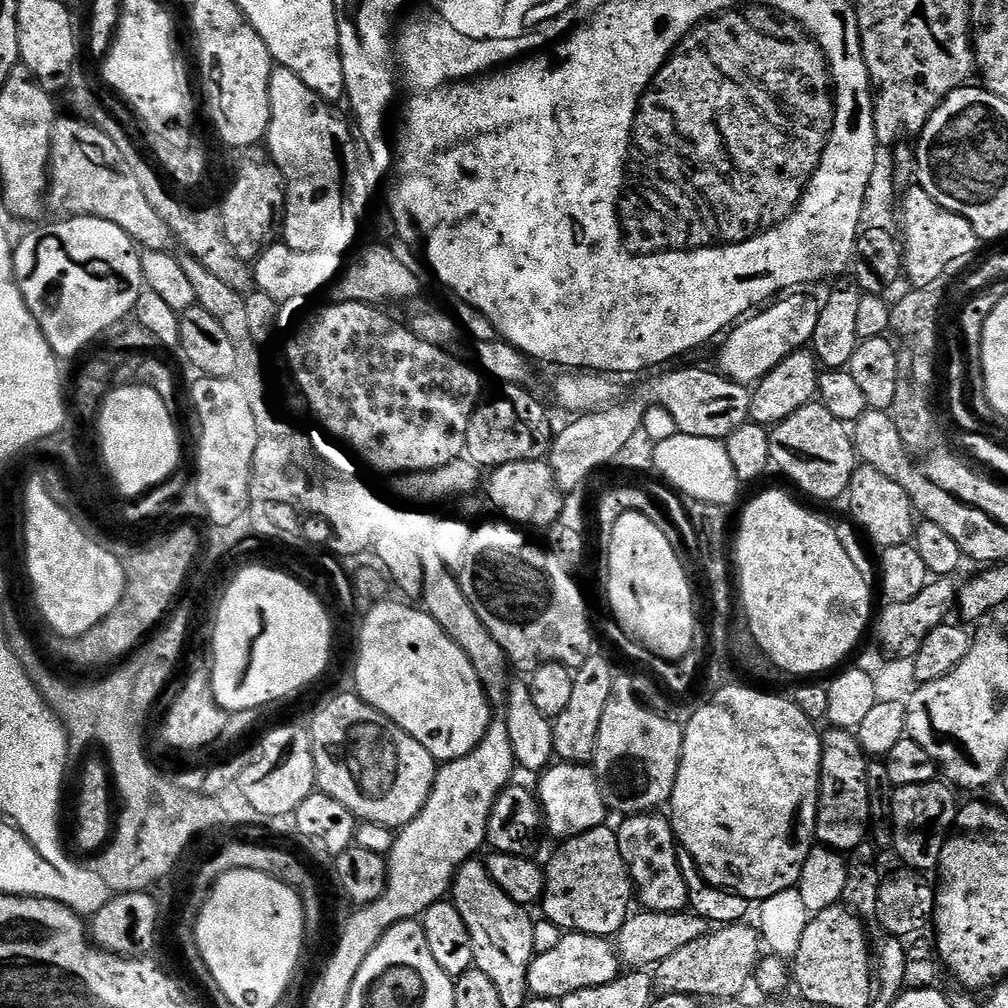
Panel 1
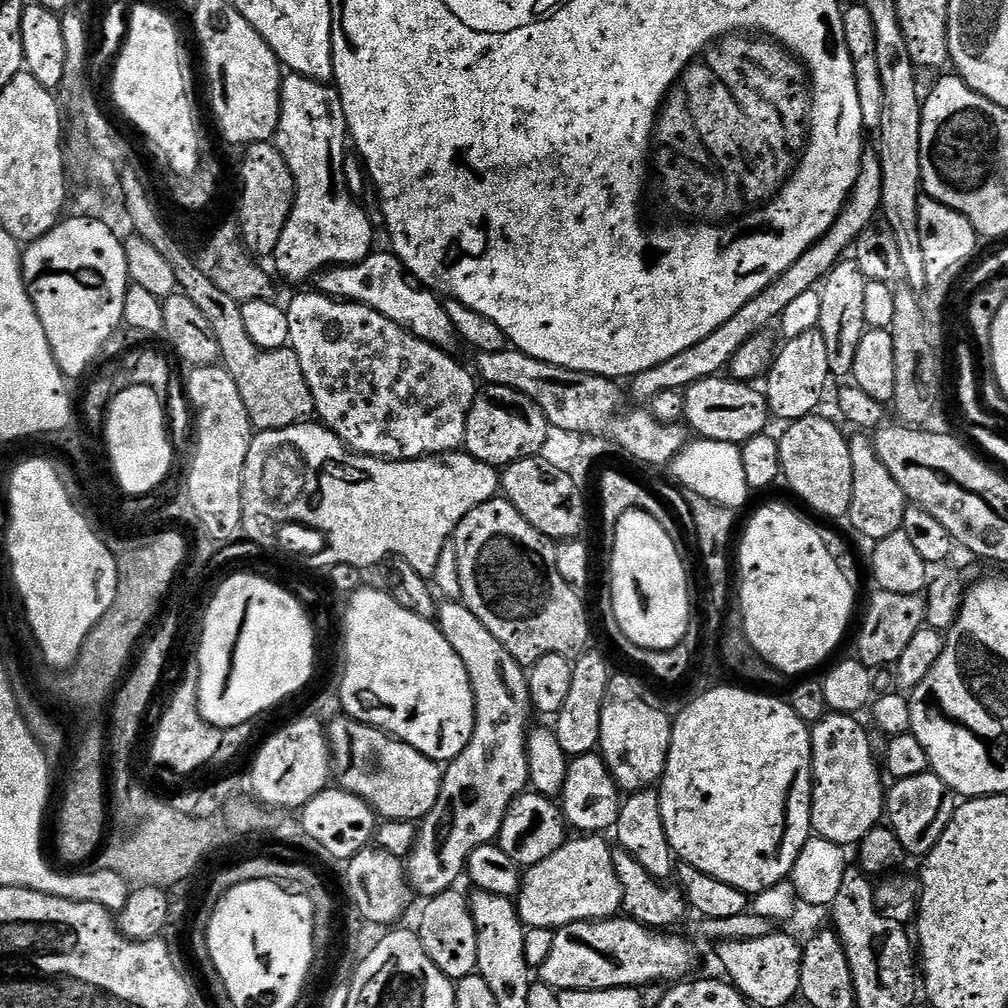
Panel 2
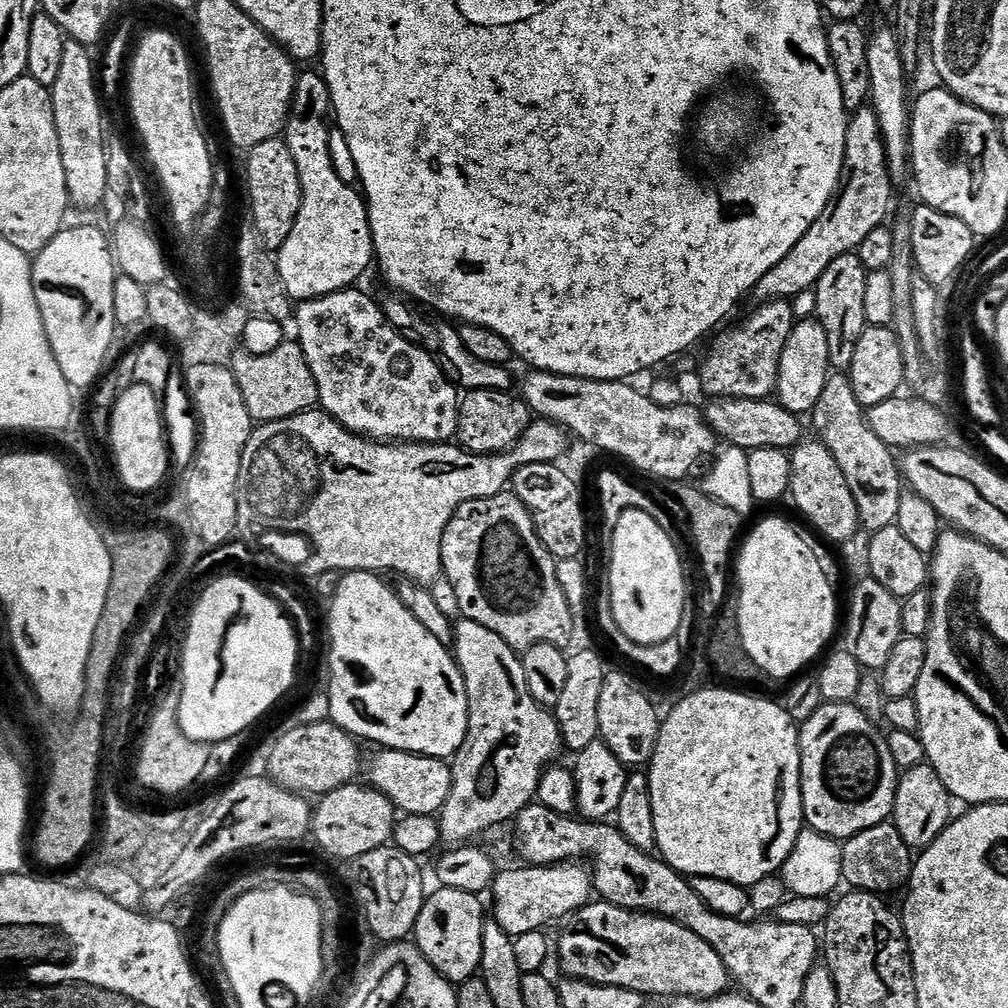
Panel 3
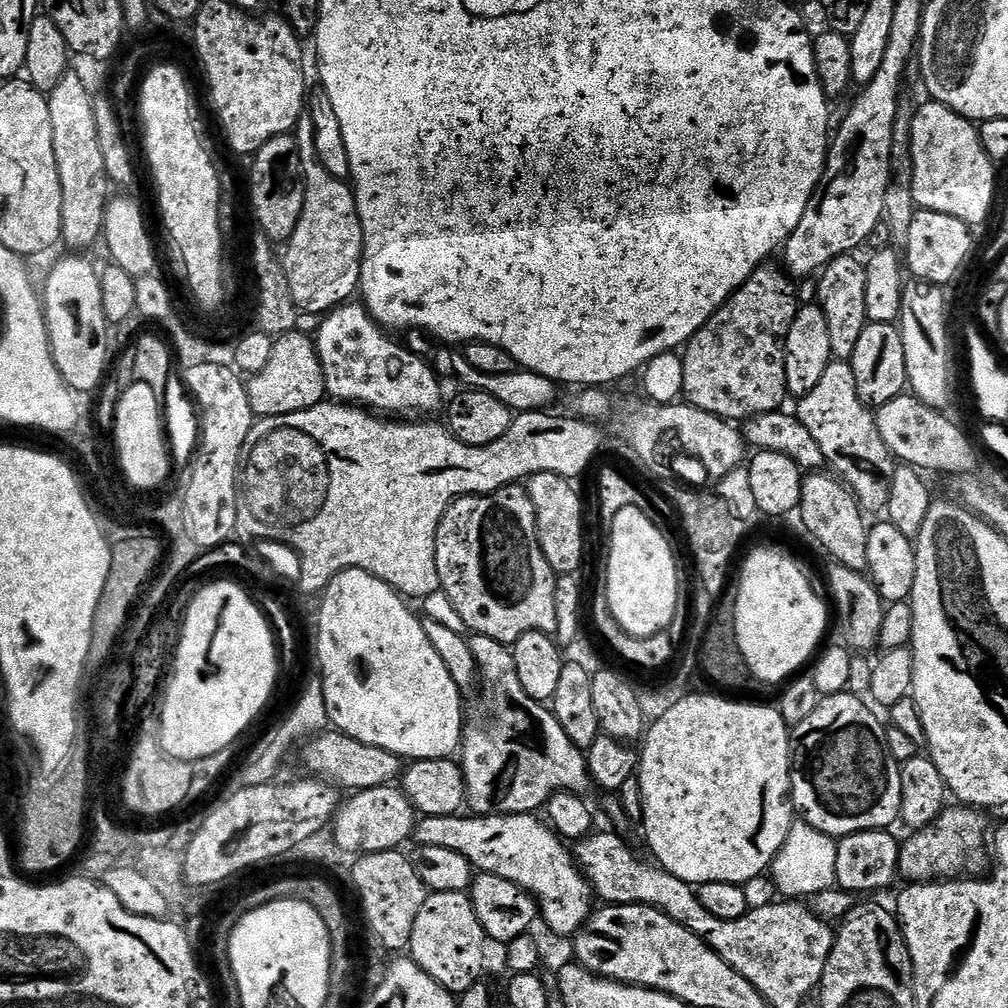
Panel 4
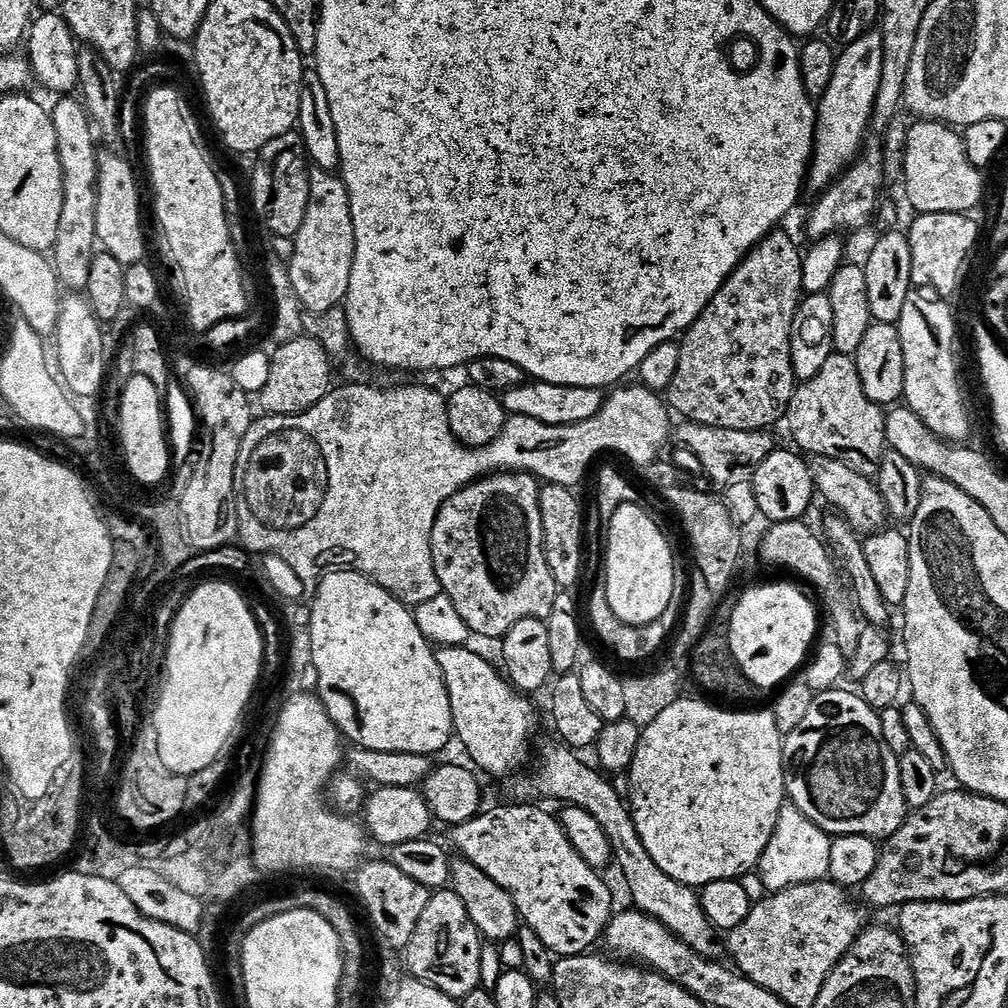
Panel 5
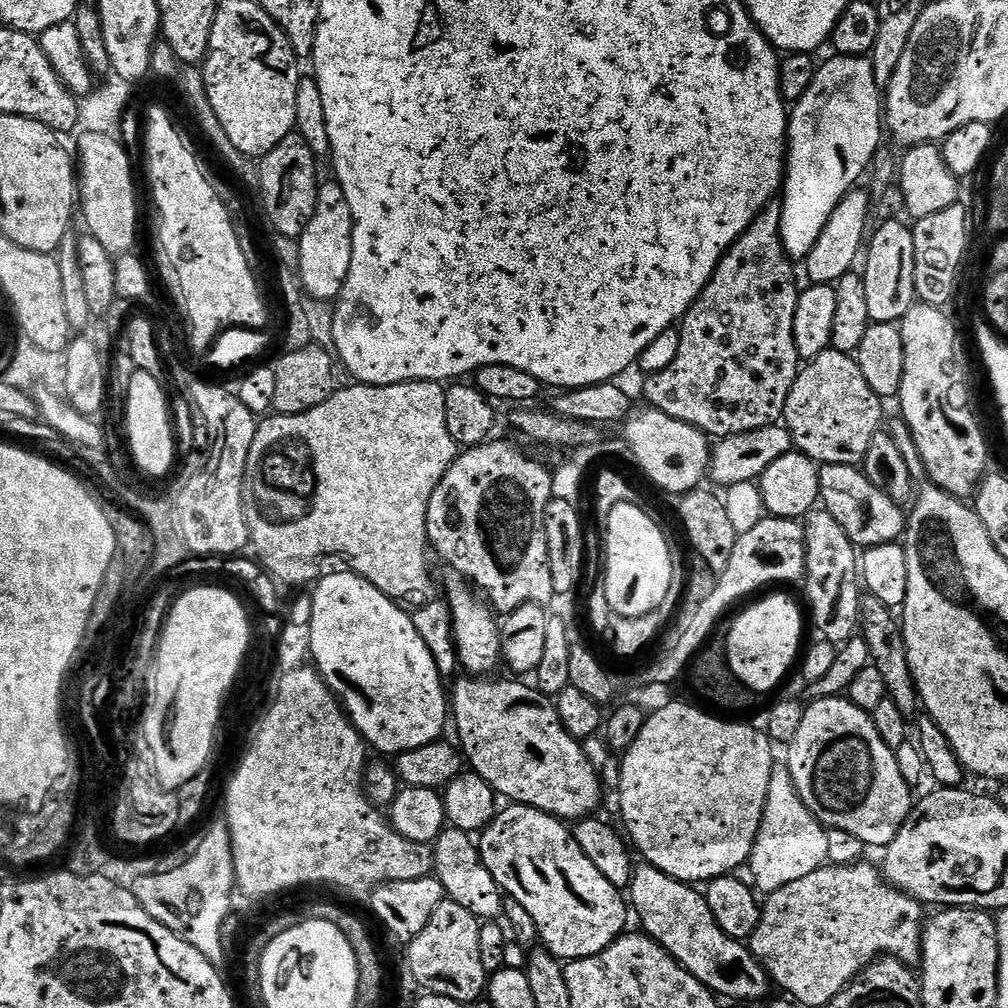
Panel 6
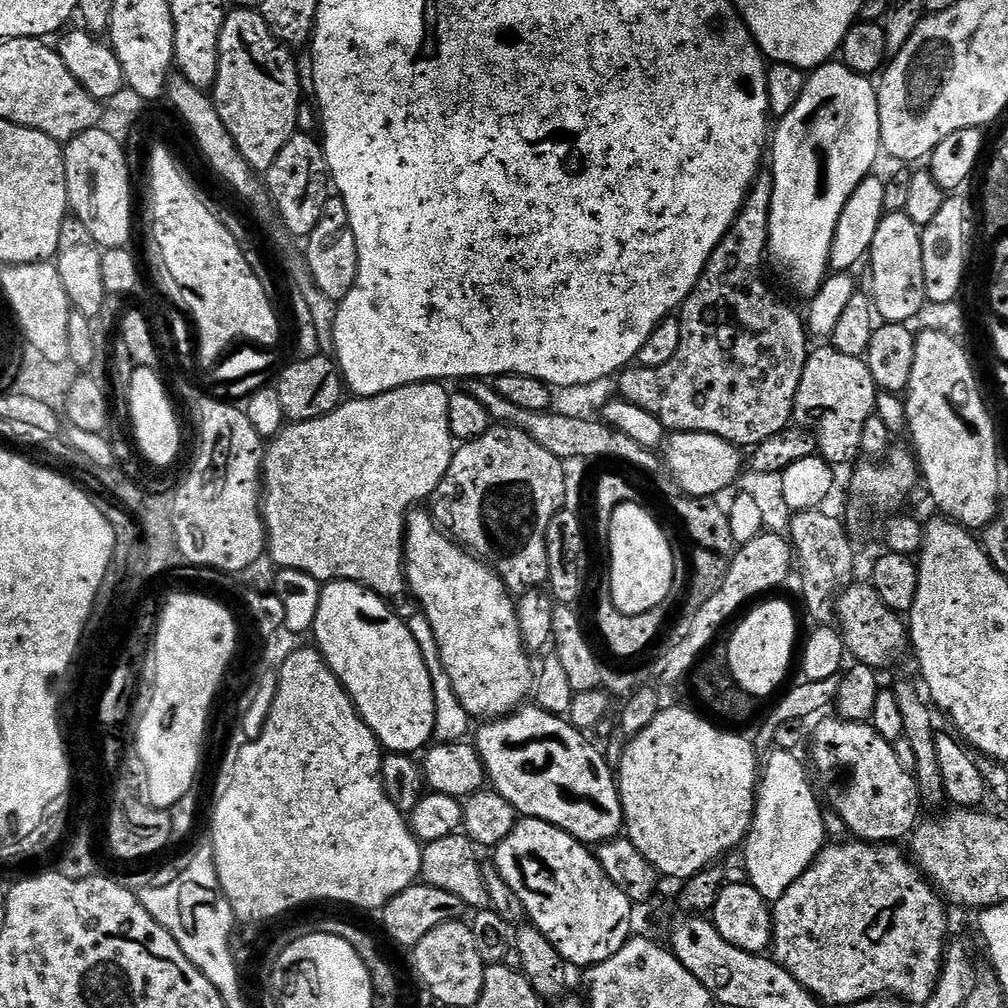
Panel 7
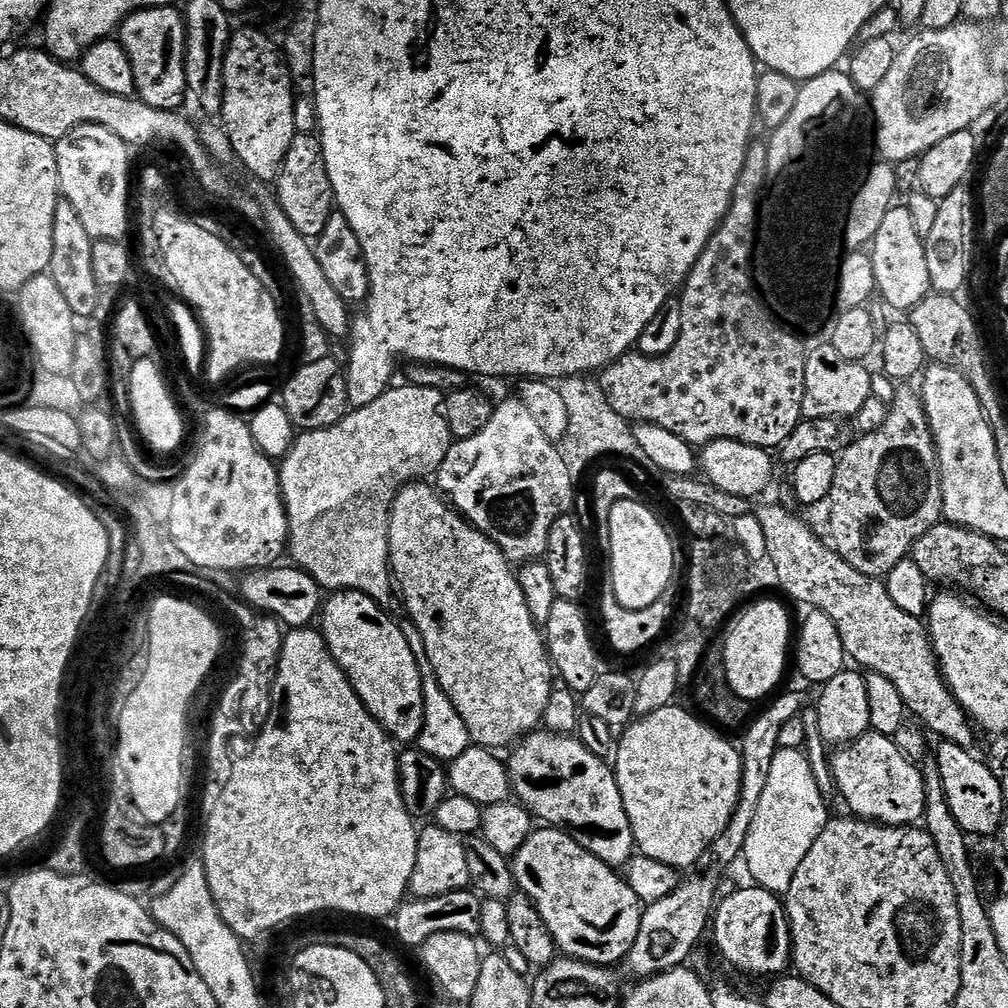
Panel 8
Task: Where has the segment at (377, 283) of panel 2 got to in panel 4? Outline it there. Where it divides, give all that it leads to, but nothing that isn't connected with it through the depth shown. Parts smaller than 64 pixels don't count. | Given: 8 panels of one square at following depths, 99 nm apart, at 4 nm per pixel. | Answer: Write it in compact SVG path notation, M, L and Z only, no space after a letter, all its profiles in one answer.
M412 330L407 333L406 346L416 356L425 358L430 357L432 368L436 375L441 378L453 376L456 380L461 380L463 387L468 390L479 390L486 394L494 394L494 398L498 398L498 402L502 402L502 406L509 408L513 414L521 412L543 412L551 409L552 403L556 400L557 381L546 378L537 372L527 370L517 370L510 374L482 374L482 370L474 370L474 366L470 366L470 362L466 362L463 354L452 356L453 349L448 346L436 346L432 352L433 337L428 333L419 330Z

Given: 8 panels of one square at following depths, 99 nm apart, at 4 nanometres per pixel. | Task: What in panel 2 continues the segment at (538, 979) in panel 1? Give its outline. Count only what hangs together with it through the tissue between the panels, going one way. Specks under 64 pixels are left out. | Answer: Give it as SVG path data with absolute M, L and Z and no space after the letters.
M631 918L574 922L555 929L550 958L538 970L543 983L566 990L631 988L657 982L679 982L693 975L696 952L688 940L668 936L667 931L648 928Z

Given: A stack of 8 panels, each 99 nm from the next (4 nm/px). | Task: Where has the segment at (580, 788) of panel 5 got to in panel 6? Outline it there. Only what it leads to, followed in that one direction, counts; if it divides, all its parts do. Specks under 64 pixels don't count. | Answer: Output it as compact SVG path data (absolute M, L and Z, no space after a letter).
M640 862L633 867L632 882L630 885L630 908L640 919L639 927L652 940L657 940L676 961L686 969L698 982L702 982L717 997L729 996L732 1000L760 1000L770 989L768 971L763 968L756 957L752 954L752 949L747 943L730 938L718 926L714 914L708 905L707 895L700 892L699 887L683 880L676 880L672 876L667 876L662 870L658 870L652 864Z

